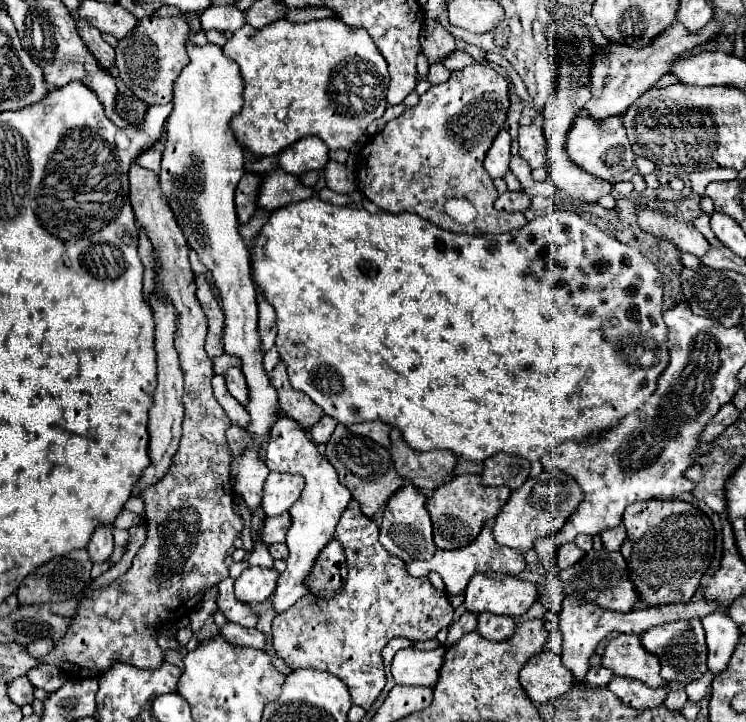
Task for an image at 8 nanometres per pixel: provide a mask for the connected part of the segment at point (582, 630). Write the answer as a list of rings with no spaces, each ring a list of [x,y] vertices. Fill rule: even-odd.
[[[564,597],[562,601],[562,611],[560,611],[560,631],[562,631],[562,639],[564,639],[564,649],[562,649],[562,663],[564,667],[568,667],[574,675],[574,679],[584,679],[586,671],[588,671],[588,659],[592,657],[596,645],[600,643],[600,639],[604,639],[610,633],[644,633],[650,627],[662,625],[662,623],[670,623],[670,621],[688,621],[688,619],[702,619],[712,611],[720,611],[716,607],[716,603],[710,601],[686,601],[686,603],[674,603],[674,605],[660,605],[660,607],[642,607],[630,613],[614,613],[608,609],[598,607],[596,603],[584,603],[582,599],[572,599],[572,597]]]

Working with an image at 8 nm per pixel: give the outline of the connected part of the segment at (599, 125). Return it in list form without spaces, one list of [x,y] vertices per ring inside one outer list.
[[[580,115],[574,121],[572,129],[568,131],[566,153],[576,165],[580,165],[582,169],[586,169],[588,173],[592,173],[600,179],[616,177],[618,173],[628,171],[634,165],[634,153],[632,153],[632,147],[628,143],[628,137],[626,137],[624,123],[618,115],[604,119],[604,121],[594,121],[588,115]]]

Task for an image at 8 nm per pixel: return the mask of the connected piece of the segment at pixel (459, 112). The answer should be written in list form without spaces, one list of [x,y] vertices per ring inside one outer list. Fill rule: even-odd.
[[[474,63],[462,71],[452,71],[450,79],[446,83],[434,85],[430,91],[426,91],[420,97],[420,103],[414,107],[406,107],[400,117],[386,123],[384,131],[370,137],[366,145],[356,155],[356,183],[358,189],[380,209],[388,213],[416,213],[424,217],[426,221],[438,225],[440,229],[448,229],[454,233],[470,233],[470,235],[482,235],[482,233],[506,233],[512,229],[524,227],[528,221],[522,213],[502,213],[494,209],[494,201],[498,197],[498,191],[482,167],[484,155],[488,147],[492,145],[494,137],[504,125],[504,119],[508,115],[508,79],[494,71],[488,63]],[[450,197],[468,199],[476,207],[476,219],[470,225],[460,225],[452,221],[446,211],[444,203]]]

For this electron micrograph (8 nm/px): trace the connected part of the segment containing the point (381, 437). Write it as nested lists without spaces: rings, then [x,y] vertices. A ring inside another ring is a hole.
[[[370,421],[370,423],[356,423],[356,425],[348,425],[350,431],[354,433],[360,433],[364,437],[370,437],[372,441],[380,443],[382,447],[388,447],[390,445],[390,439],[388,439],[388,433],[390,433],[390,427],[386,423],[380,423],[380,421]]]

